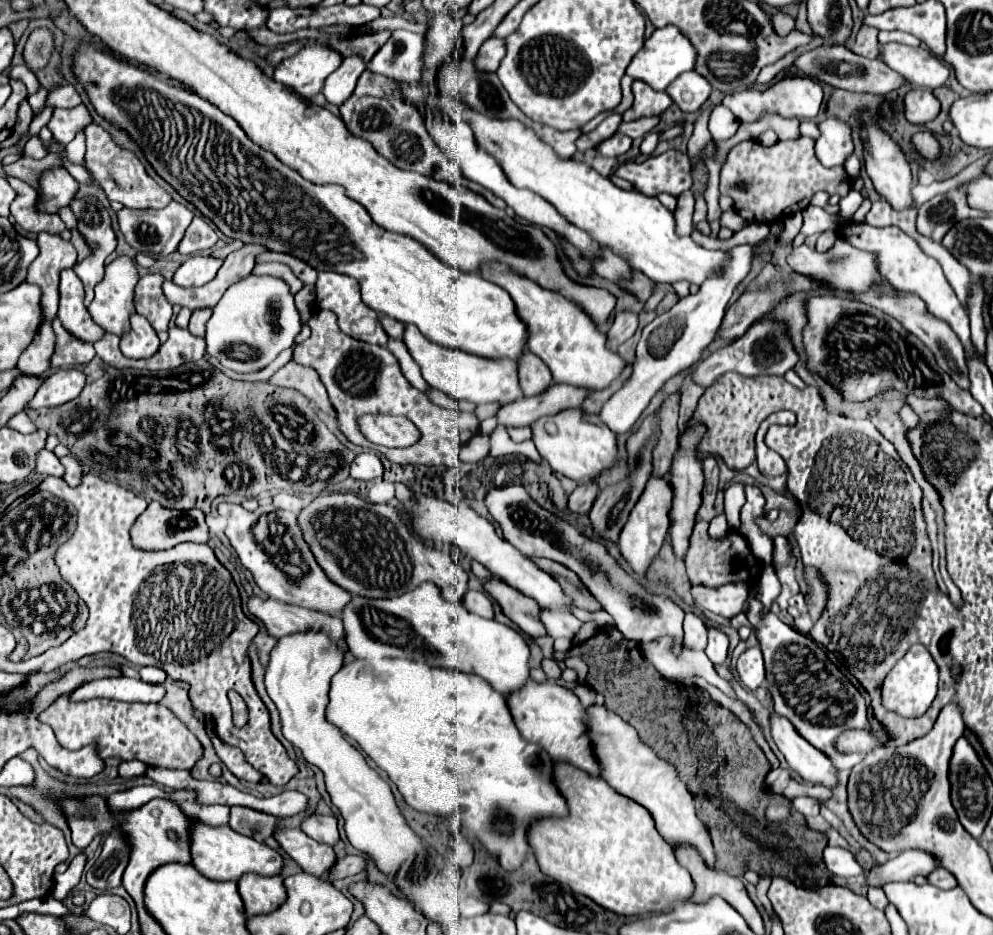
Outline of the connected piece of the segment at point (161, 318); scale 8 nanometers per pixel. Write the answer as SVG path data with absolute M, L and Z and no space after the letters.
M148 274L138 280L134 292L136 312L146 316L146 320L152 324L156 332L168 330L172 318L172 304L168 304L168 300L164 300L164 294L160 292L162 282L164 278L160 274Z

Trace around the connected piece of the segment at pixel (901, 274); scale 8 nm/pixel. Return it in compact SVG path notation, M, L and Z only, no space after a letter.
M846 222L838 234L852 244L854 248L872 252L876 256L876 264L878 264L878 272L898 290L906 290L906 292L914 292L918 294L926 304L928 310L934 316L940 316L940 320L946 320L950 324L950 328L958 334L958 338L962 340L962 344L966 346L966 350L972 350L972 342L970 342L970 320L968 314L964 312L960 300L956 298L956 292L952 290L952 286L948 284L942 266L928 254L924 254L924 250L918 246L916 240L912 240L910 236L906 236L900 228L896 226L886 226L886 228L876 228L870 224L858 224L858 222Z

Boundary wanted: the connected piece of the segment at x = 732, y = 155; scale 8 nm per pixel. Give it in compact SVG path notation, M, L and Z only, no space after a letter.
M806 136L776 142L770 148L762 146L758 140L738 142L730 148L720 170L720 194L734 200L736 214L748 224L774 222L780 220L780 216L802 212L818 190L844 198L850 190L850 178L844 168L824 168L820 160L816 160L814 140Z

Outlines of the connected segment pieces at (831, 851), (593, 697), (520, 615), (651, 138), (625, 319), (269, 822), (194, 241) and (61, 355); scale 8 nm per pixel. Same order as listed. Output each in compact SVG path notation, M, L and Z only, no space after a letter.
M828 846L824 850L824 866L834 874L834 876L842 876L842 878L850 878L850 876L860 876L864 874L864 870L858 866L858 862L854 860L854 856L846 850L846 848L834 848Z
M578 684L576 690L574 690L574 694L580 698L582 706L592 706L592 704L602 704L602 702L604 702L602 694L594 692L592 688L588 688L588 686L584 686L584 684Z
M490 576L486 582L482 582L482 586L500 604L502 612L514 624L518 624L528 636L536 638L536 636L546 634L544 626L540 624L540 616L538 616L540 606L534 598L520 594L516 588L512 588L504 580L500 580L498 576Z
M655 131L648 133L641 143L640 152L645 155L651 155L659 143L661 134L661 132Z
M618 312L608 334L606 334L606 344L612 352L618 350L620 344L624 344L628 338L634 336L638 328L638 314L632 314L632 312Z
M232 806L230 808L230 828L236 830L238 834L250 836L258 842L264 842L266 838L270 838L274 834L274 828L278 826L276 816L268 816L250 808L242 808L242 806Z
M196 216L186 230L186 236L178 246L178 252L184 256L200 254L204 250L210 250L216 242L218 242L218 236L216 236L214 228L210 228L200 216Z
M60 320L52 322L52 330L56 334L56 346L54 346L54 356L50 360L50 368L60 370L60 368L74 368L88 364L94 358L94 346L90 344L80 344L78 340L72 340L68 332L64 332Z

